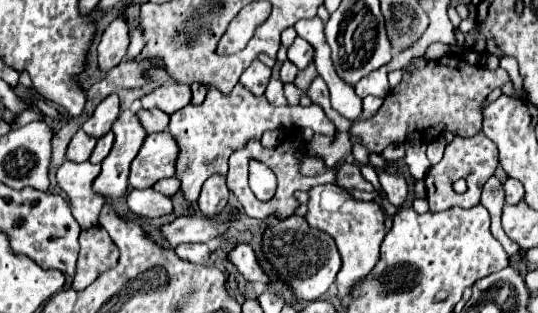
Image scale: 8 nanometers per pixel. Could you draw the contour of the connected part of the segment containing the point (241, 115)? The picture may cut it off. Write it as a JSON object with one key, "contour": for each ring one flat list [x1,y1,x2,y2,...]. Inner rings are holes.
{"contour":[[242,83,230,91,230,95,222,95,216,87,208,87,206,101,202,105,186,105,184,109,176,111,170,117,170,133,178,141,180,155,176,161,176,177,182,181,182,193,186,199,194,203,194,199,200,193,200,187,204,181,214,175,214,173,228,173,228,157,238,149,244,147,248,139,252,137,262,137,264,131,268,129,278,129,278,125,286,127,310,127,314,133,322,135,334,135,336,127,334,123,324,115,320,105,310,105,310,107,274,107,268,103,264,95,256,97]]}

